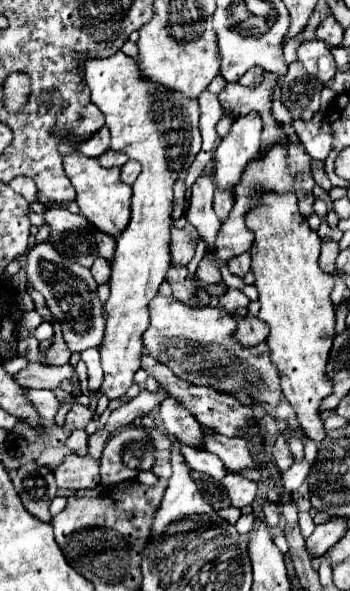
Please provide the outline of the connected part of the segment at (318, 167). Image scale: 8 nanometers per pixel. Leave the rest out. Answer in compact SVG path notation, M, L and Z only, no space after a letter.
M312 160L310 166L312 166L312 178L314 178L314 182L316 182L320 188L330 190L332 184L330 184L330 178L328 178L328 174L326 174L326 170L324 170L324 162L322 162L322 160Z

